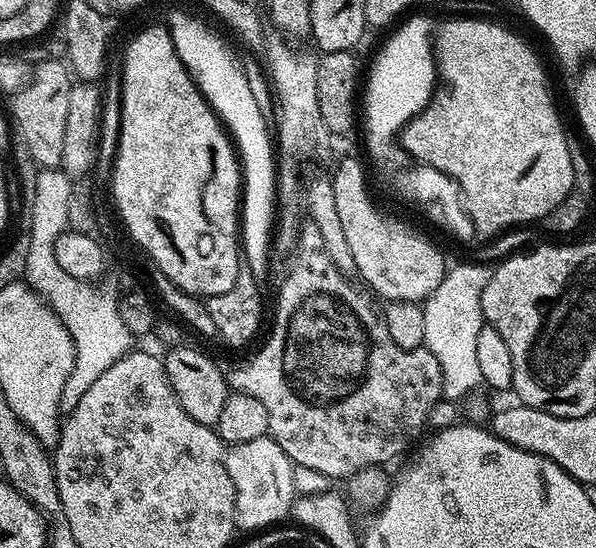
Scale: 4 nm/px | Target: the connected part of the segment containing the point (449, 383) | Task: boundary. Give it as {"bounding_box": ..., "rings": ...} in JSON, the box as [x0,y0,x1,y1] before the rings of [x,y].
{"bounding_box":[423,261,493,402],"rings":[[[474,261],[451,266],[436,291],[423,302],[424,347],[432,351],[442,371],[442,395],[447,401],[459,402],[468,392],[480,387],[483,376],[477,366],[477,336],[485,317],[482,309],[483,289],[493,270],[487,264]]]}

